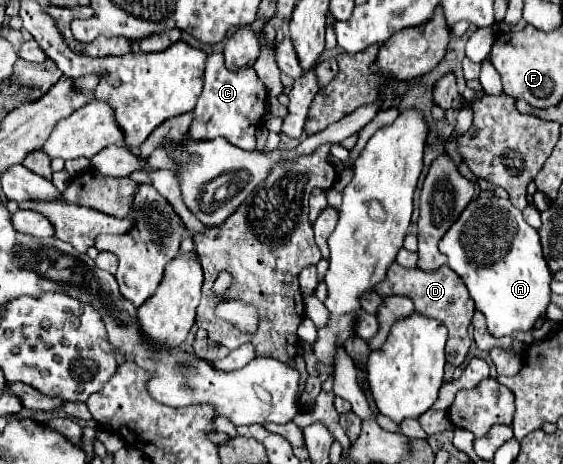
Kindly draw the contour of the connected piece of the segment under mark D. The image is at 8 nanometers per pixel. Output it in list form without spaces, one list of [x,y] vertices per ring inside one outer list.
[[[392,263],[388,269],[386,279],[374,289],[380,297],[390,297],[390,295],[406,295],[414,301],[416,313],[434,317],[442,321],[448,327],[448,343],[446,343],[446,359],[454,367],[462,365],[468,349],[470,349],[470,337],[468,337],[468,325],[474,315],[474,301],[470,299],[466,285],[454,271],[450,271],[448,265],[442,265],[436,271],[422,271],[422,269],[406,269],[398,263]]]

